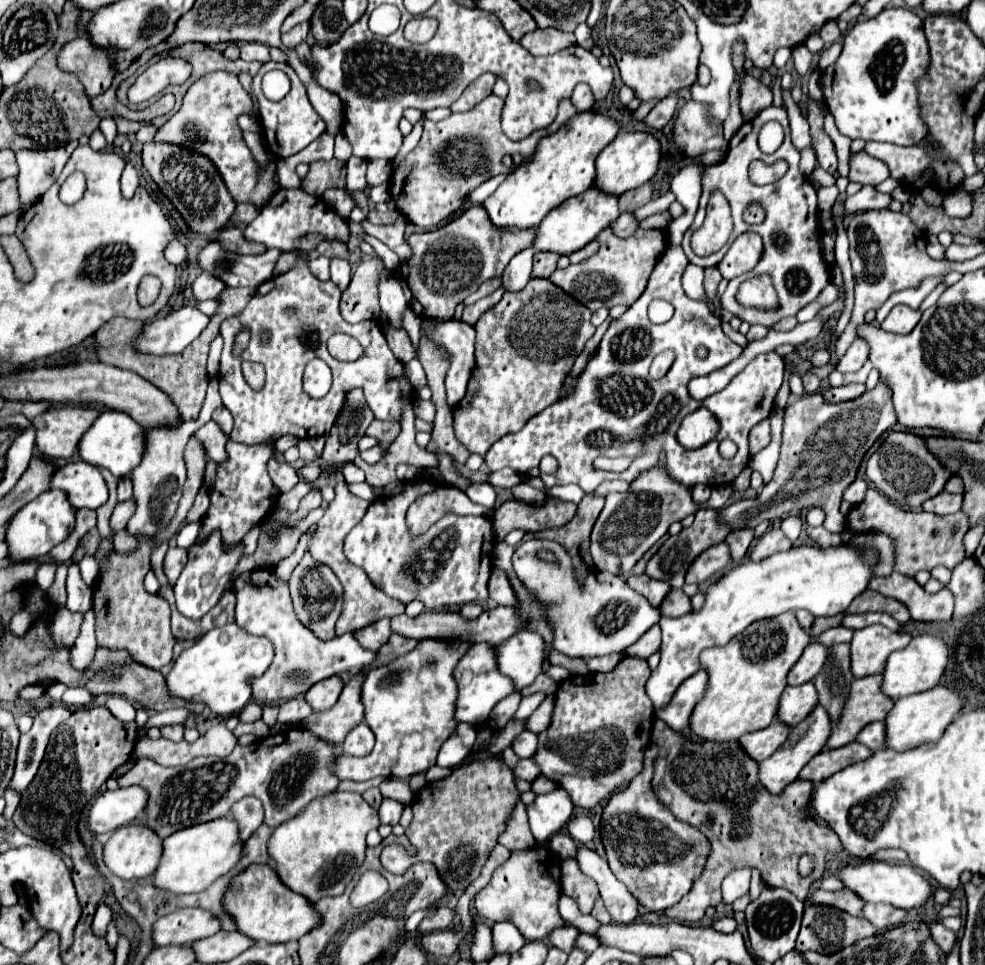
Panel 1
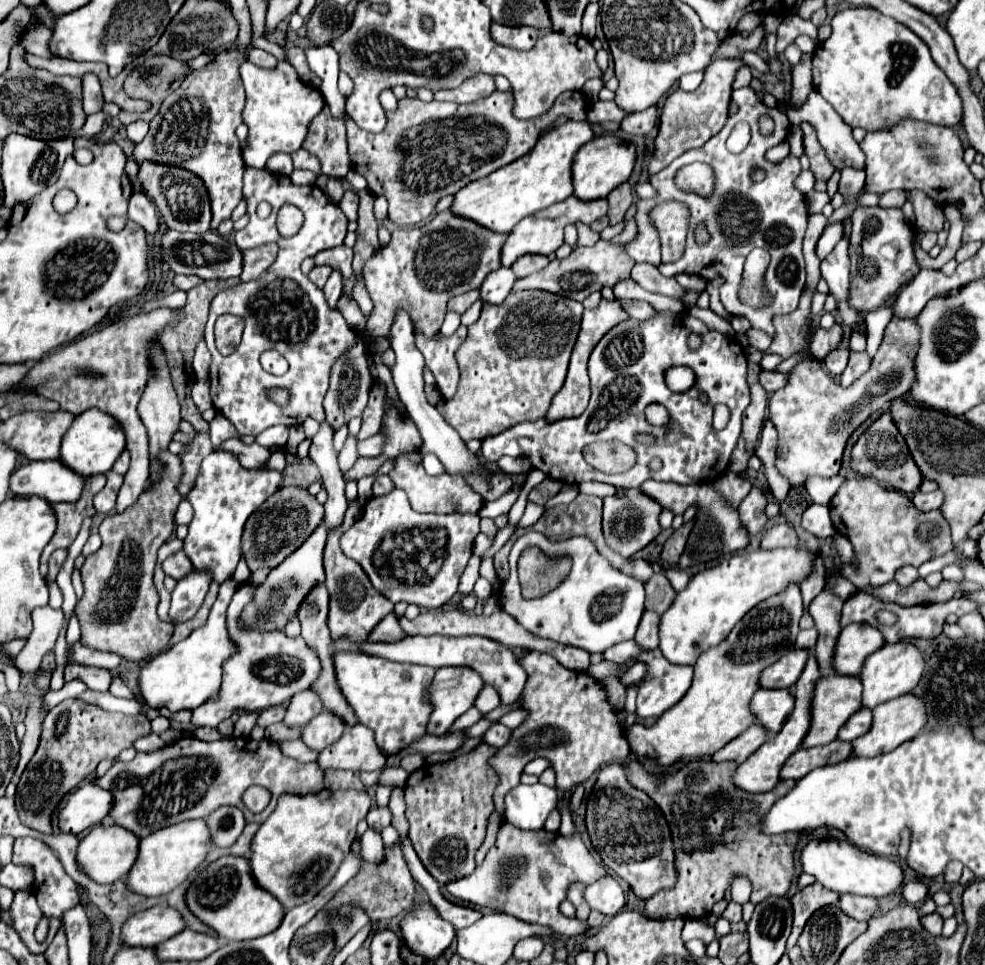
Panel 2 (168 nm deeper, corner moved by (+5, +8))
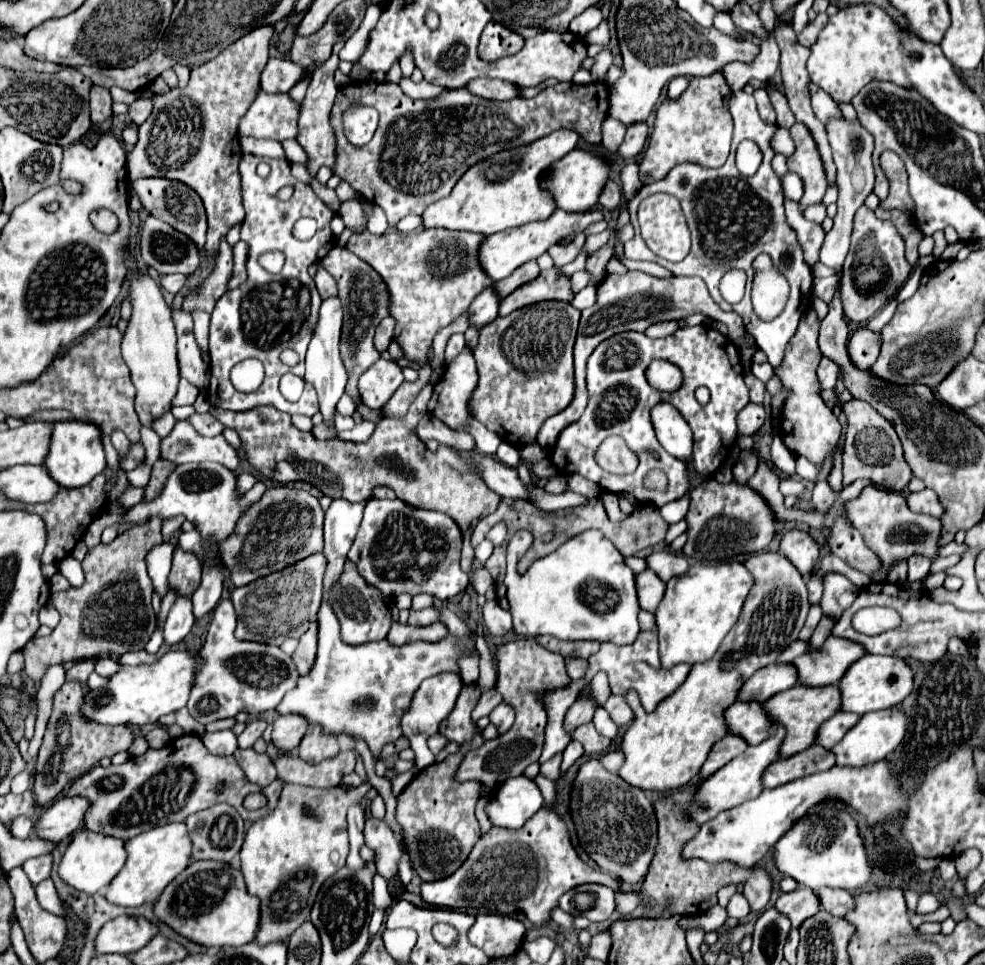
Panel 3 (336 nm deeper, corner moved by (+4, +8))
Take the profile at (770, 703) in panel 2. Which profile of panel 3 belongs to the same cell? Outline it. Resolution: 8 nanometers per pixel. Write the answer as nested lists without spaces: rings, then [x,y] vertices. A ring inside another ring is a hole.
[[[735,702],[725,710],[731,734],[739,734],[747,744],[761,744],[773,732],[773,720],[765,716],[761,702]]]

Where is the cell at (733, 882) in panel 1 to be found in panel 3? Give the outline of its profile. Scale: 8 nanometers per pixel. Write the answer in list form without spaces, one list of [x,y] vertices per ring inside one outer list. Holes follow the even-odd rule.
[[[737,892],[737,894],[731,898],[731,902],[729,902],[729,906],[727,906],[727,912],[729,912],[729,918],[737,918],[737,920],[745,918],[745,916],[751,912],[749,902],[745,900],[745,896],[743,896],[741,892]]]

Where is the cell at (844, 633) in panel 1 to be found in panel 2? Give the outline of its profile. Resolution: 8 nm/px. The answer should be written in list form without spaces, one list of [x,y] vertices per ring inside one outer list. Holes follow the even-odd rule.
[[[810,628],[810,630],[800,630],[794,648],[814,648],[814,644],[816,644],[816,628]]]

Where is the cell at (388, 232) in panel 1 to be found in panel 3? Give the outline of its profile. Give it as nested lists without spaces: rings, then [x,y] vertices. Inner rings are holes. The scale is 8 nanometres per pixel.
[[[341,182],[339,186],[337,186],[337,196],[339,196],[339,200],[341,202],[347,202],[347,200],[353,200],[353,198],[359,198],[357,196],[357,192],[351,188],[351,184],[349,182]]]

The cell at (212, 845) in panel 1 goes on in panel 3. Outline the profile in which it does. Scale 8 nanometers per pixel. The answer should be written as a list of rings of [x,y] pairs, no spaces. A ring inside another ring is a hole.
[[[167,824],[135,836],[133,840],[127,840],[125,848],[127,862],[109,884],[105,896],[109,902],[119,906],[141,906],[147,902],[155,902],[157,896],[175,880],[175,876],[191,864],[193,842],[189,840],[185,824]]]

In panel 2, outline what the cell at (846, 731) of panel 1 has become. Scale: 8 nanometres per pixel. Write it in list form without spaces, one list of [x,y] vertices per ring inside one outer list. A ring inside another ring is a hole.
[[[820,676],[814,692],[812,692],[812,704],[810,704],[810,716],[812,716],[812,724],[808,734],[802,740],[802,748],[812,748],[812,746],[820,746],[820,744],[828,744],[832,740],[836,740],[836,732],[844,726],[844,722],[856,712],[860,710],[860,696],[862,696],[862,684],[860,680],[854,676]]]

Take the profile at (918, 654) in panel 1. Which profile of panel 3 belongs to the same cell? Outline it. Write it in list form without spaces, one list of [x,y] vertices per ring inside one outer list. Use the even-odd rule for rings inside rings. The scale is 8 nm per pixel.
[[[865,654],[859,658],[843,676],[839,682],[841,694],[843,694],[843,712],[855,712],[855,714],[867,714],[873,710],[883,710],[895,704],[901,704],[913,690],[913,680],[915,672],[913,668],[895,656],[875,656],[875,654]]]

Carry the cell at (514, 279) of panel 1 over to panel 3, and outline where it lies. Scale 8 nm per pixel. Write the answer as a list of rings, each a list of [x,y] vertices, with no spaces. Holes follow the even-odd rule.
[[[493,286],[485,288],[485,292],[481,292],[473,304],[469,306],[469,324],[481,328],[489,322],[493,322],[499,314],[499,304],[501,304],[501,296],[497,296],[497,292],[493,292]]]

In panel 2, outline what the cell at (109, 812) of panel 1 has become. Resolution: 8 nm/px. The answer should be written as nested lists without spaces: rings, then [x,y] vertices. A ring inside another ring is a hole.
[[[86,782],[70,794],[66,806],[58,812],[58,828],[62,832],[80,834],[86,828],[104,822],[108,808],[112,808],[112,792],[104,792]]]

